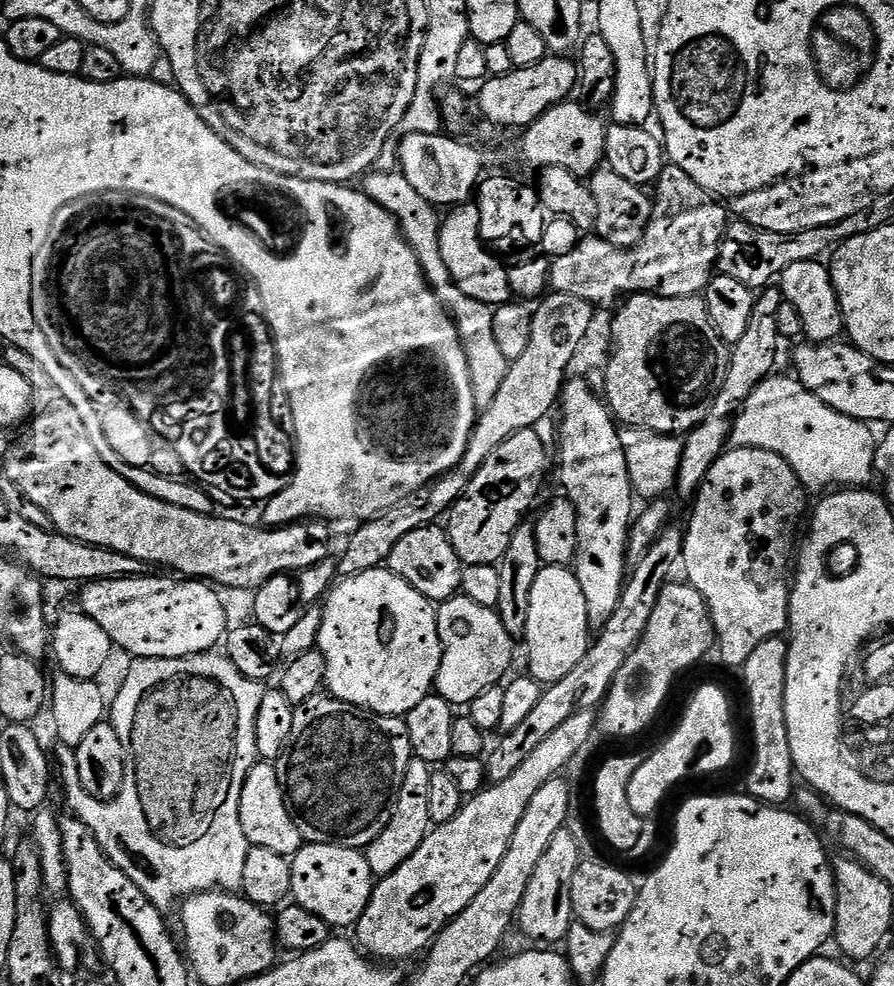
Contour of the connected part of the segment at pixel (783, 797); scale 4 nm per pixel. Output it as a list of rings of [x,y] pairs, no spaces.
[[[785,637],[762,642],[744,663],[742,675],[748,692],[754,734],[754,765],[746,782],[747,795],[772,807],[787,805],[795,795],[796,771],[790,753],[789,728],[785,718],[786,664],[789,646]]]

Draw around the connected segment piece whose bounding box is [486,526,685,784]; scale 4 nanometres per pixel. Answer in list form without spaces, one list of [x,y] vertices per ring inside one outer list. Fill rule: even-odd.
[[[669,526],[661,532],[648,553],[631,569],[624,593],[618,602],[618,610],[614,610],[610,622],[606,622],[606,626],[599,629],[597,636],[600,637],[597,640],[595,637],[589,643],[586,658],[582,658],[582,662],[578,662],[578,666],[574,666],[574,670],[570,670],[566,678],[562,678],[557,684],[547,685],[540,693],[538,706],[530,710],[530,715],[519,726],[514,726],[514,730],[499,737],[501,740],[497,742],[496,749],[493,752],[491,749],[486,756],[488,780],[492,784],[508,778],[554,730],[558,729],[558,726],[561,726],[562,722],[566,722],[580,711],[596,710],[603,705],[618,670],[622,670],[626,658],[630,658],[630,654],[646,634],[646,626],[650,626],[650,614],[654,614],[654,606],[658,606],[658,598],[665,584],[669,583],[671,576],[668,575],[675,568],[677,571],[681,563],[684,554],[684,534],[683,527],[675,526]]]

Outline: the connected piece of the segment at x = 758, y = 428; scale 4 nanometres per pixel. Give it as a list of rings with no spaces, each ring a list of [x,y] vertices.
[[[773,374],[763,380],[752,391],[744,407],[736,414],[732,421],[731,443],[737,448],[757,448],[778,454],[794,470],[809,493],[827,493],[829,490],[843,490],[846,488],[868,488],[874,480],[876,471],[877,437],[863,420],[855,420],[846,414],[838,414],[826,402],[822,402],[813,392],[808,392],[800,385],[799,380],[791,375],[780,376]]]

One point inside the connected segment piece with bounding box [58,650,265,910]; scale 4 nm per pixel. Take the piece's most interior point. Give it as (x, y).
(192, 741)

